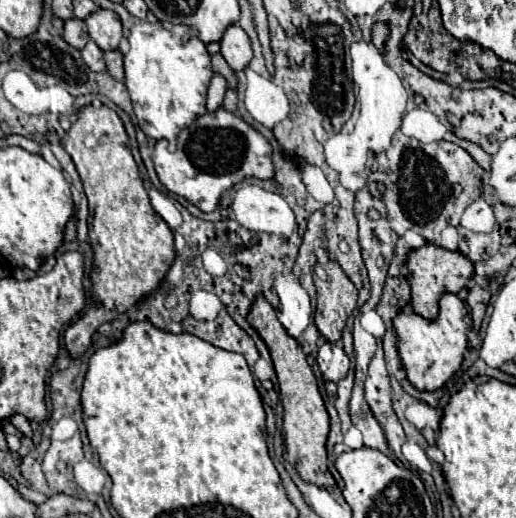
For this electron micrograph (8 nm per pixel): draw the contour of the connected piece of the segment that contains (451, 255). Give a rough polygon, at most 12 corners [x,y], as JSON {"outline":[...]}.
{"outline":[[437,245],[407,259],[411,307],[437,317],[443,293],[459,293],[473,263]]}

